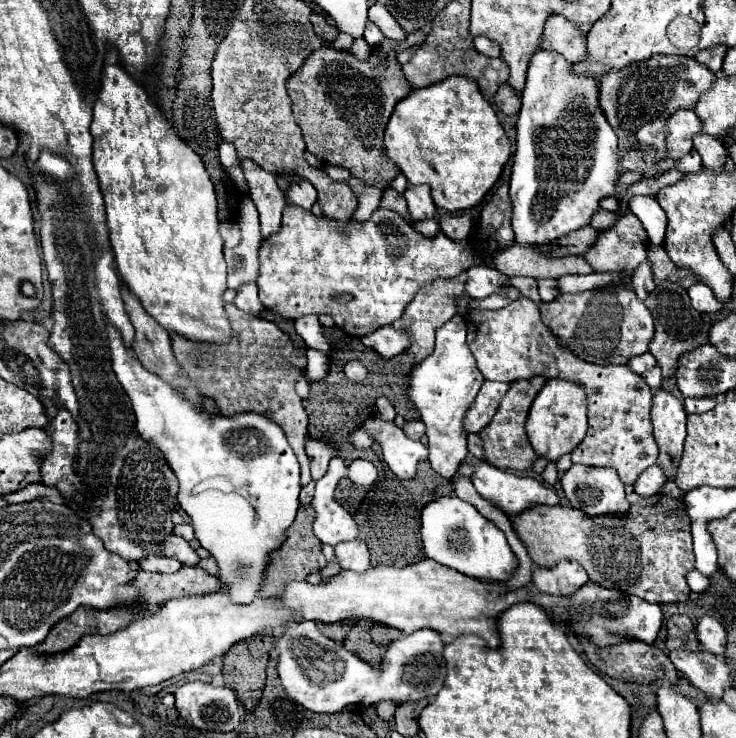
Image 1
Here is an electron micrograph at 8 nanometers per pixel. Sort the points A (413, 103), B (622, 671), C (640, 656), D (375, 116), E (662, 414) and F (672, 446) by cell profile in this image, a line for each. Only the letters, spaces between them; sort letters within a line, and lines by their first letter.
A
B C
D
E F

